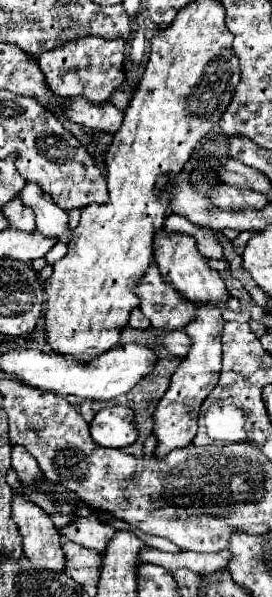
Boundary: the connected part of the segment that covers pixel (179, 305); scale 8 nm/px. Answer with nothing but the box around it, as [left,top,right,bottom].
[136,267,196,331]

